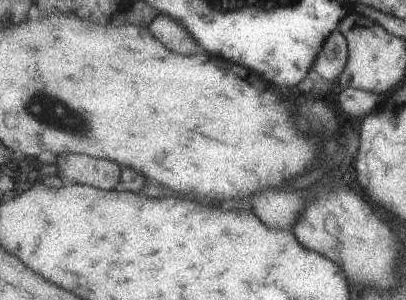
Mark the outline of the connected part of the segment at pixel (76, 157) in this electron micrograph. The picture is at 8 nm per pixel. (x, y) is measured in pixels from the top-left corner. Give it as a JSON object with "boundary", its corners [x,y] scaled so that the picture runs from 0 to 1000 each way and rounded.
{"boundary":[[[200,507],[140,517],[140,583],[158,607],[214,613],[249,633],[281,633],[300,600],[300,553],[276,533]]]}

